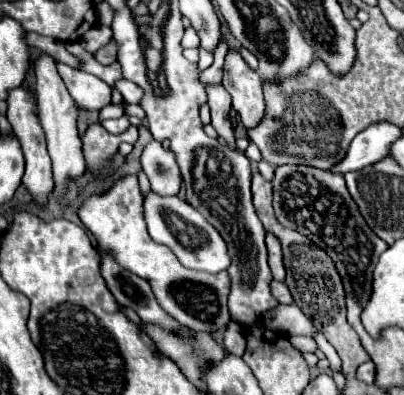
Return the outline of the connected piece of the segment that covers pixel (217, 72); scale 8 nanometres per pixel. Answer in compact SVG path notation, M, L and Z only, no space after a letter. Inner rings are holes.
M223 40L223 42L217 46L217 50L213 52L213 64L211 64L211 66L209 66L205 72L201 72L201 84L203 84L205 88L207 88L207 86L221 84L225 54L227 54L227 44L225 44L225 40Z

